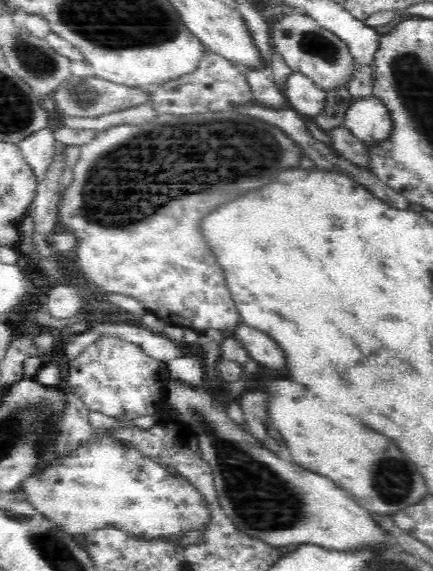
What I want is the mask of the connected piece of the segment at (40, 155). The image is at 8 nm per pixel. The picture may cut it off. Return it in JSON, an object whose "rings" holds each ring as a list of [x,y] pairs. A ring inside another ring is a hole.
{"rings":[[[45,128],[26,135],[18,142],[24,160],[33,169],[38,182],[42,181],[46,169],[55,159],[55,141],[53,132]]]}

